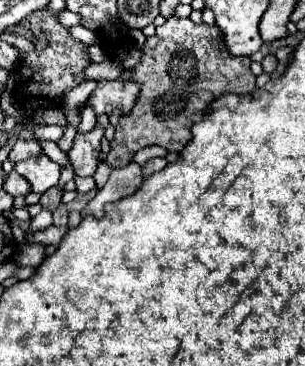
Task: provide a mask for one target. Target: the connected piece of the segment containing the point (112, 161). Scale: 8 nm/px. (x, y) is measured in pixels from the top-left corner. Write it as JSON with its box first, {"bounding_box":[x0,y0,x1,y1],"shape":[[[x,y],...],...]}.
{"bounding_box":[106,17,256,169],"shape":[[[168,17],[156,33],[142,45],[142,59],[130,71],[130,81],[140,85],[134,109],[120,117],[116,135],[110,141],[106,163],[110,169],[124,167],[138,149],[160,145],[166,151],[182,151],[190,141],[190,127],[202,119],[208,105],[224,95],[248,95],[254,91],[256,77],[250,71],[250,57],[234,57],[226,51],[222,31],[216,25],[192,23],[188,17]]]}

